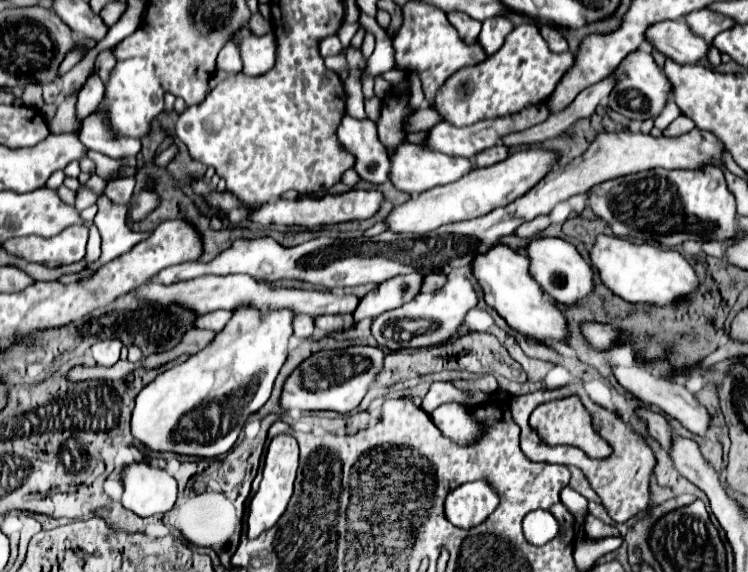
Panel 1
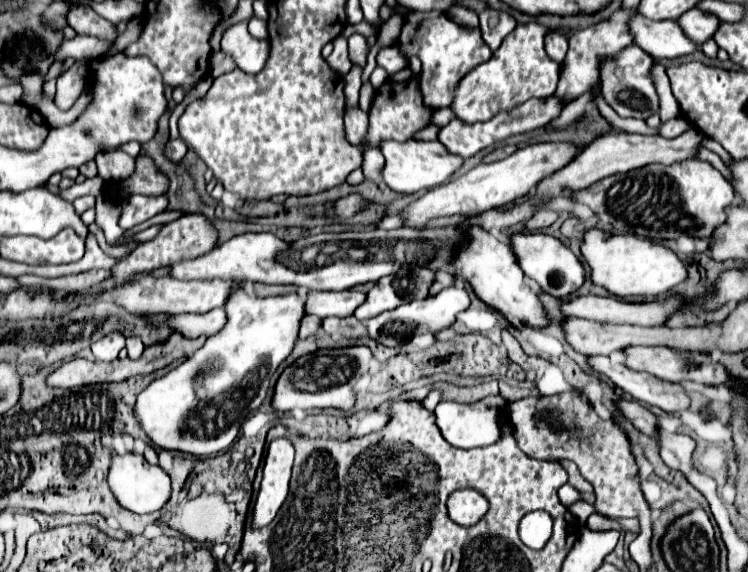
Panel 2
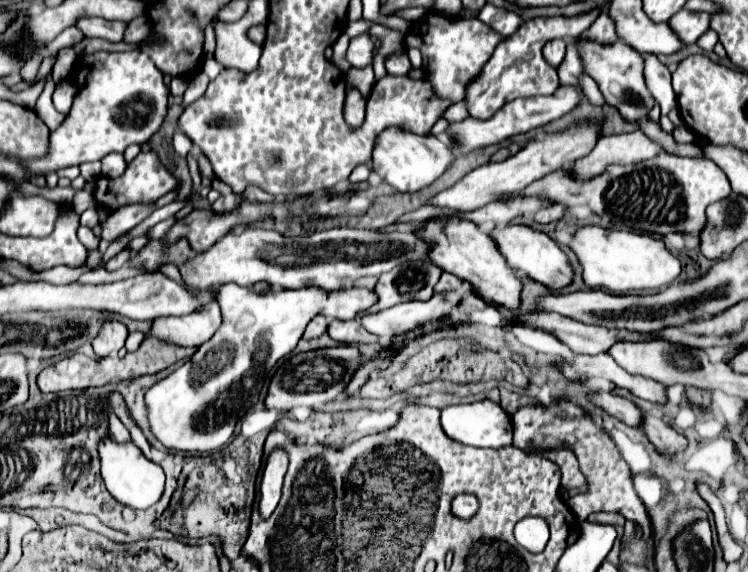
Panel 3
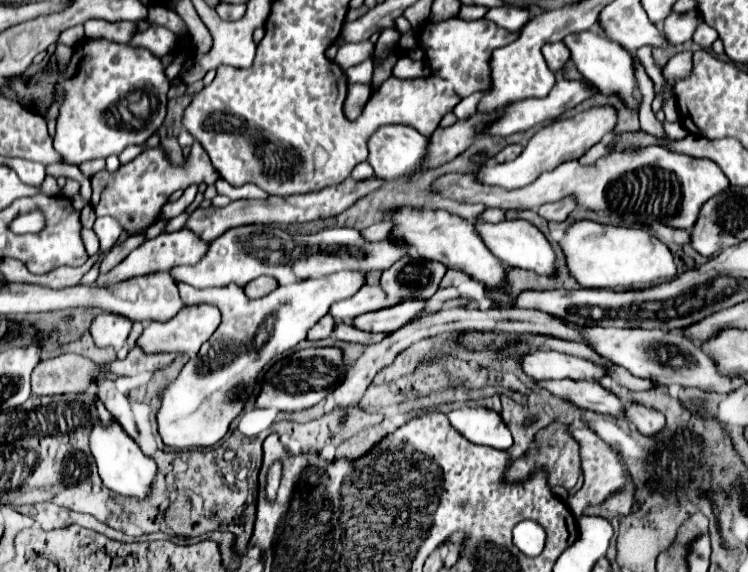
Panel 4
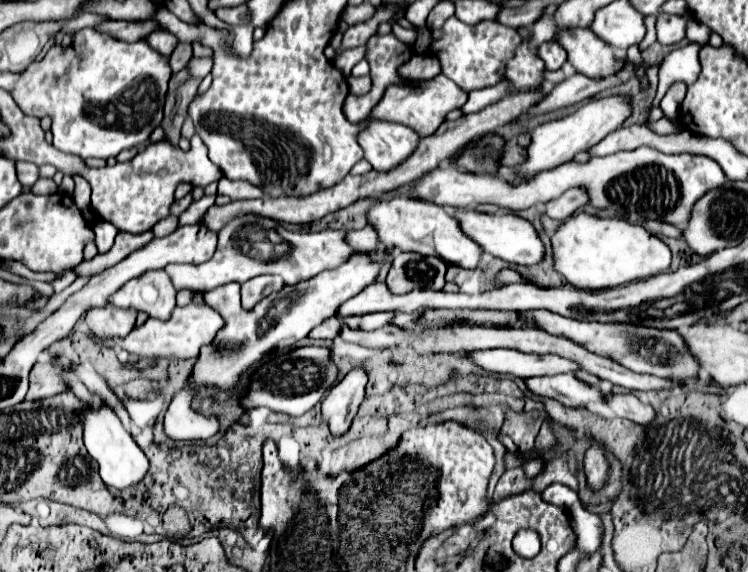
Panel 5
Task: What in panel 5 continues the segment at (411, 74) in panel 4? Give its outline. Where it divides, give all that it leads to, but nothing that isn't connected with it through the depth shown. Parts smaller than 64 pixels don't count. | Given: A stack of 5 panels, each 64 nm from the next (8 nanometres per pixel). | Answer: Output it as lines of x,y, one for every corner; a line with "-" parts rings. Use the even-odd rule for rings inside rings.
414,54
402,68
400,76
408,80
430,80
432,76
440,74
440,62
436,56
430,54

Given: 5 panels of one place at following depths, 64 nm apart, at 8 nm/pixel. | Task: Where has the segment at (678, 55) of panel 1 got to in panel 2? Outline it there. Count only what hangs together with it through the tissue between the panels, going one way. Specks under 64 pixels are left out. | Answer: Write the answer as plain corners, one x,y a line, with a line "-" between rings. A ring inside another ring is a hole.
632,14
628,18
628,32
634,36
634,44
644,48
652,58
678,58
692,54
696,44
686,38
676,22
660,22
654,24
652,20

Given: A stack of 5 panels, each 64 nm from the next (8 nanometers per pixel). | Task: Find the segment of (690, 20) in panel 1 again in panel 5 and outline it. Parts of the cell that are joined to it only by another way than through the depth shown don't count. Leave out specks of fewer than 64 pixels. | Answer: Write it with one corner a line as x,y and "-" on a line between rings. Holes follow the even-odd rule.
660,14
656,18
656,40
660,44
678,44
680,40
684,40
684,30
688,20
692,20
690,14
684,16

